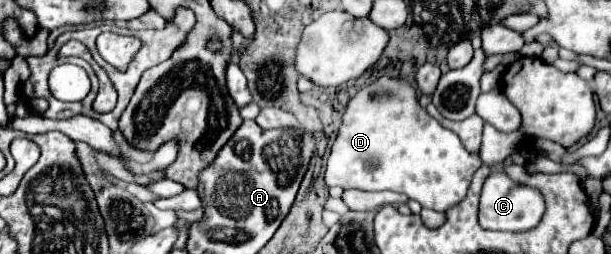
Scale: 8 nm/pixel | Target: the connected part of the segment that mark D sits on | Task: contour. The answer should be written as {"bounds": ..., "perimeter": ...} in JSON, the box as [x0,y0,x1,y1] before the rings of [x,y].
{"bounds":[325,77,481,211],"perimeter":[[[381,77],[381,79],[377,79],[375,83],[371,83],[371,85],[367,85],[365,89],[361,89],[361,91],[349,101],[349,105],[347,105],[347,109],[345,109],[345,113],[343,113],[341,131],[337,133],[337,139],[335,139],[333,149],[331,149],[331,155],[329,155],[329,159],[327,159],[325,181],[327,181],[329,187],[337,185],[337,187],[343,187],[343,189],[351,189],[351,187],[355,187],[355,189],[365,189],[365,191],[383,191],[383,189],[387,189],[387,191],[395,191],[395,193],[407,195],[409,199],[421,203],[421,207],[435,209],[435,211],[447,211],[447,209],[451,209],[453,205],[457,205],[459,201],[463,201],[463,197],[467,195],[467,189],[469,189],[469,185],[471,185],[471,179],[473,179],[473,175],[475,175],[475,171],[477,171],[479,167],[481,167],[479,155],[477,155],[477,153],[469,153],[469,151],[461,145],[461,139],[459,139],[451,129],[441,127],[433,117],[429,117],[429,113],[427,113],[425,109],[419,107],[419,103],[417,103],[417,99],[415,99],[415,89],[413,89],[411,83],[407,83],[407,81],[395,81],[395,79],[389,79],[389,77]]]}

